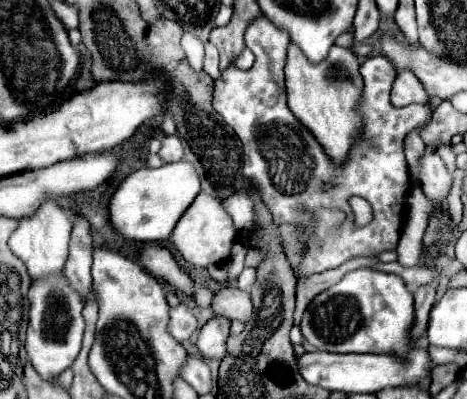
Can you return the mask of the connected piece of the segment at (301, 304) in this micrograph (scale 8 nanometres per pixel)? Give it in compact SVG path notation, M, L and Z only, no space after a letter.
M357 257L357 259L351 259L351 261L343 263L341 267L335 267L335 269L317 273L317 275L301 277L299 283L297 283L295 325L299 325L303 311L307 309L307 305L311 303L311 299L313 299L315 295L319 295L321 291L325 291L325 289L333 287L335 283L339 283L345 273L349 273L349 271L353 271L353 269L359 269L359 267L371 267L371 265L375 265L375 263L377 263L377 257Z

